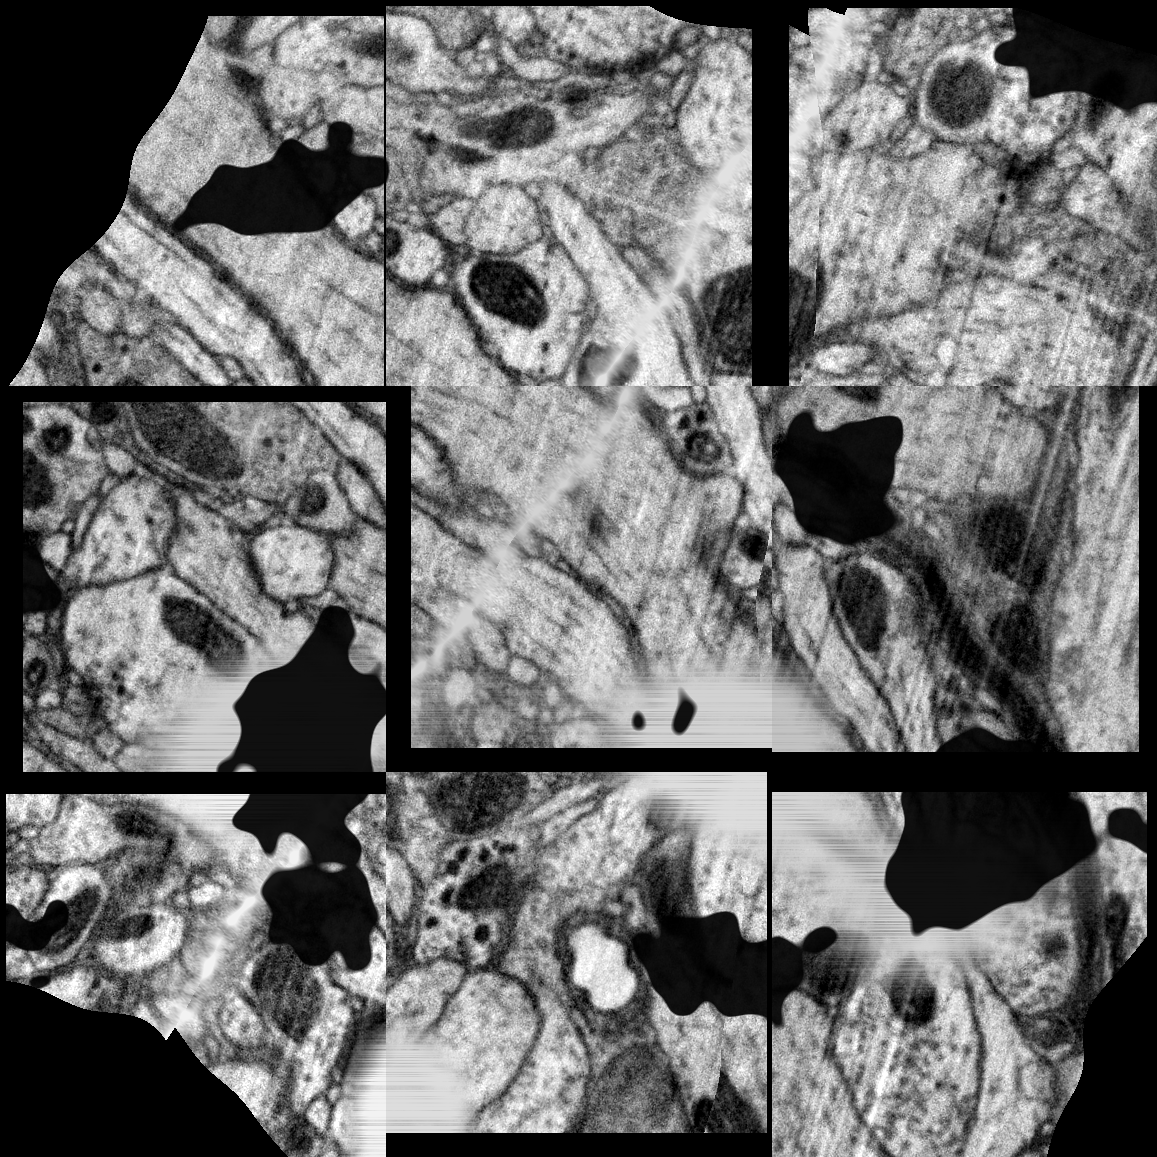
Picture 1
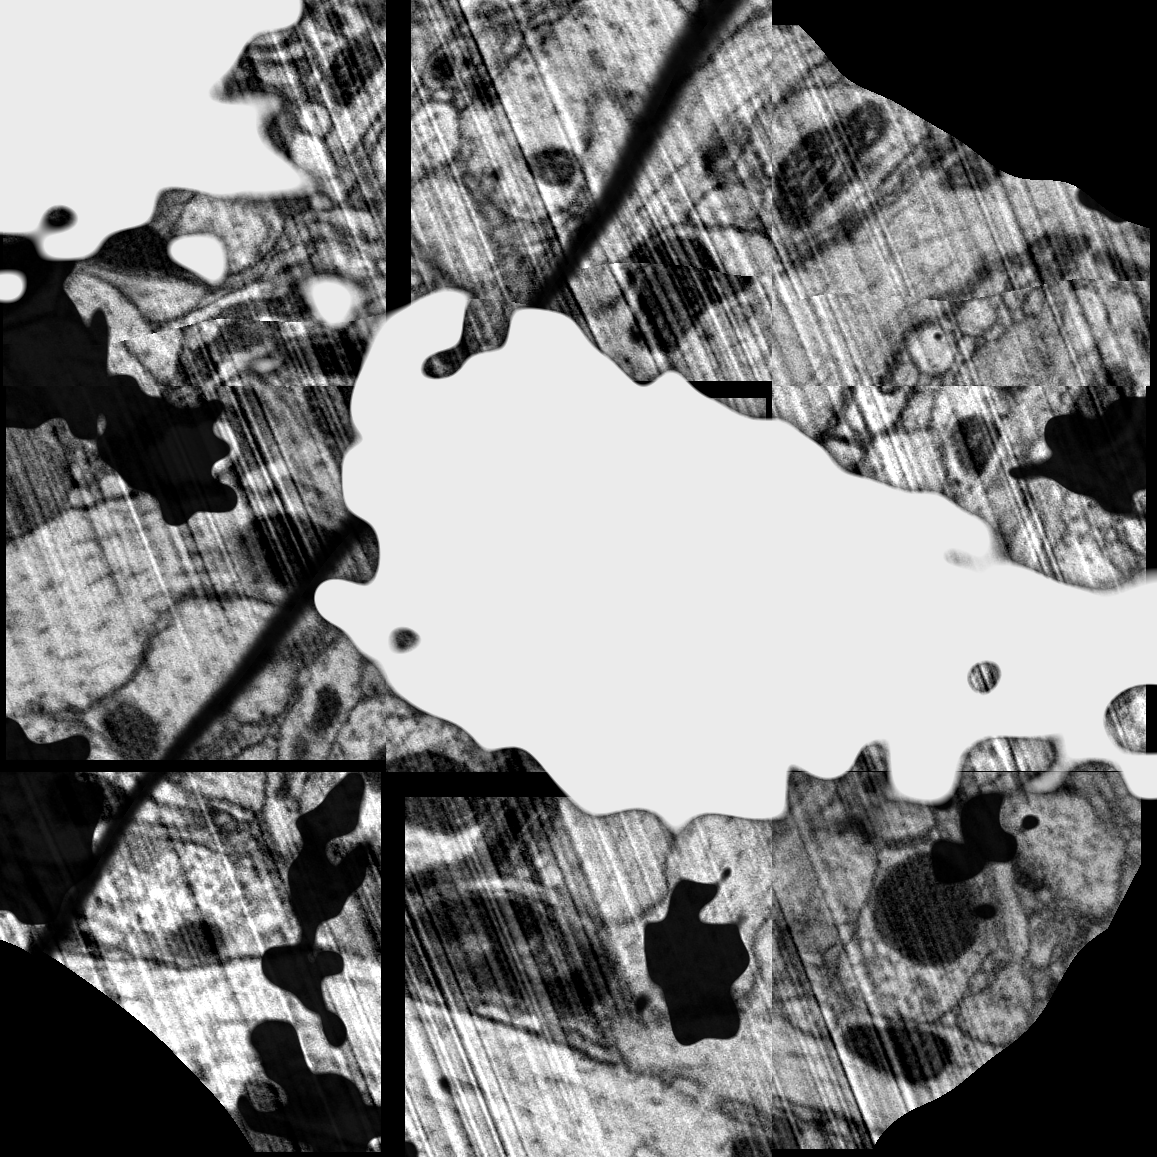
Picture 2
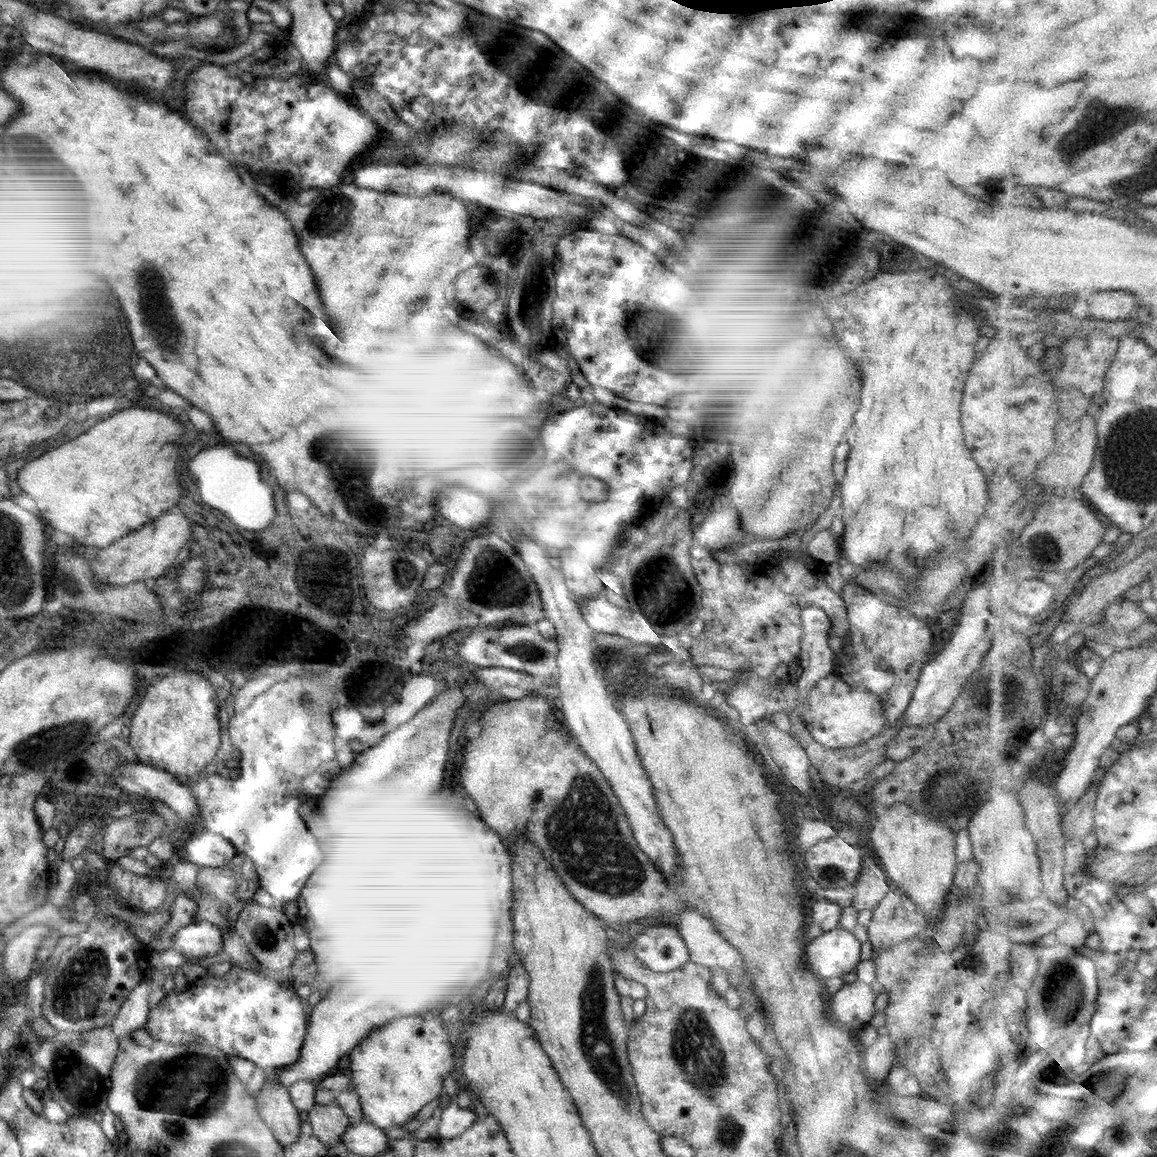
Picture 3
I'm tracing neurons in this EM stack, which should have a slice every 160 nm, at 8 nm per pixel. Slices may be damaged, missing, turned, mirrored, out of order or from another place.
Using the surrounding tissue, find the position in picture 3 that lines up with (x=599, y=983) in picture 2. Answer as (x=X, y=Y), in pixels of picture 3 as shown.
(x=861, y=244)

